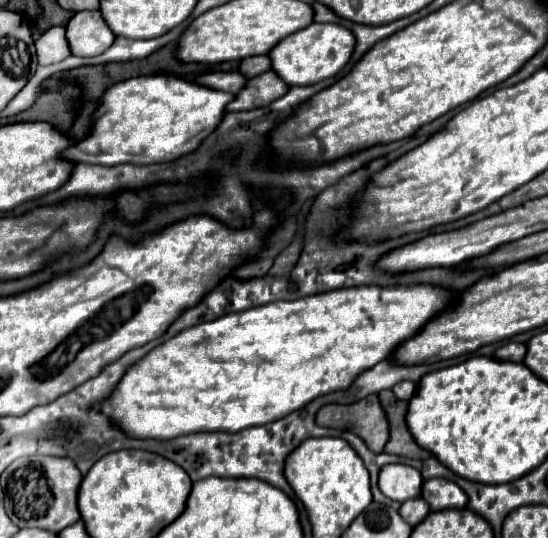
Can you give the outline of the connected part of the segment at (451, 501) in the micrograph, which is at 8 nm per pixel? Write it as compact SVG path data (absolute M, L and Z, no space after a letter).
M431 478L425 480L423 498L429 502L431 510L447 510L447 508L465 508L467 494L451 480L445 478Z

